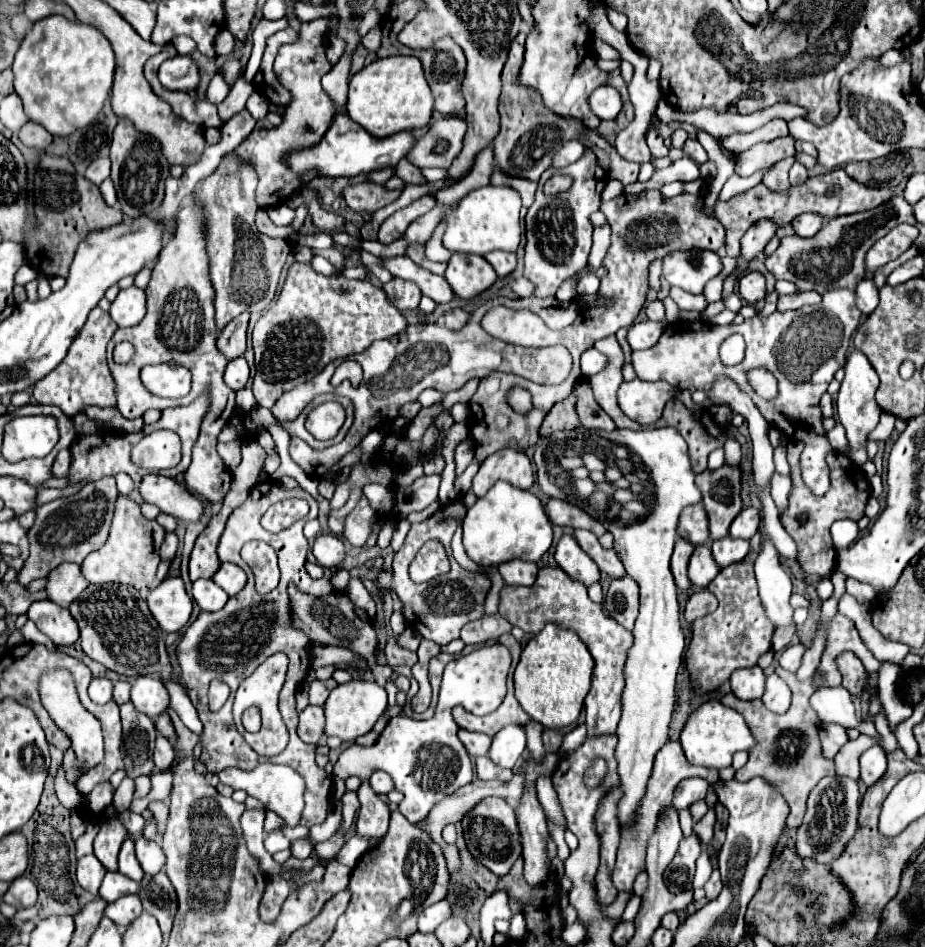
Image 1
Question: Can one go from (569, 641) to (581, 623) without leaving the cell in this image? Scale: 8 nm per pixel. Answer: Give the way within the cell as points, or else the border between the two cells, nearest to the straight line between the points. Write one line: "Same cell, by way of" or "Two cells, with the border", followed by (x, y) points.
Two cells, with the border (549, 622), (554, 622), (554, 624), (558, 624), (562, 628), (576, 632), (580, 636), (581, 641), (588, 647), (592, 658)

